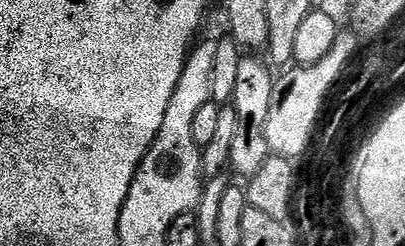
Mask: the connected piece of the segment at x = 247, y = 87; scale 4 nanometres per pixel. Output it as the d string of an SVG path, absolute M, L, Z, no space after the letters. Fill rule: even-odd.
M245 54L241 57L237 81L235 81L235 94L231 101L238 122L236 137L231 145L229 168L245 176L244 178L252 178L255 174L259 174L259 170L271 155L267 142L267 118L270 117L271 92L275 76L269 73L270 65L264 59L256 60L253 56L256 55Z

